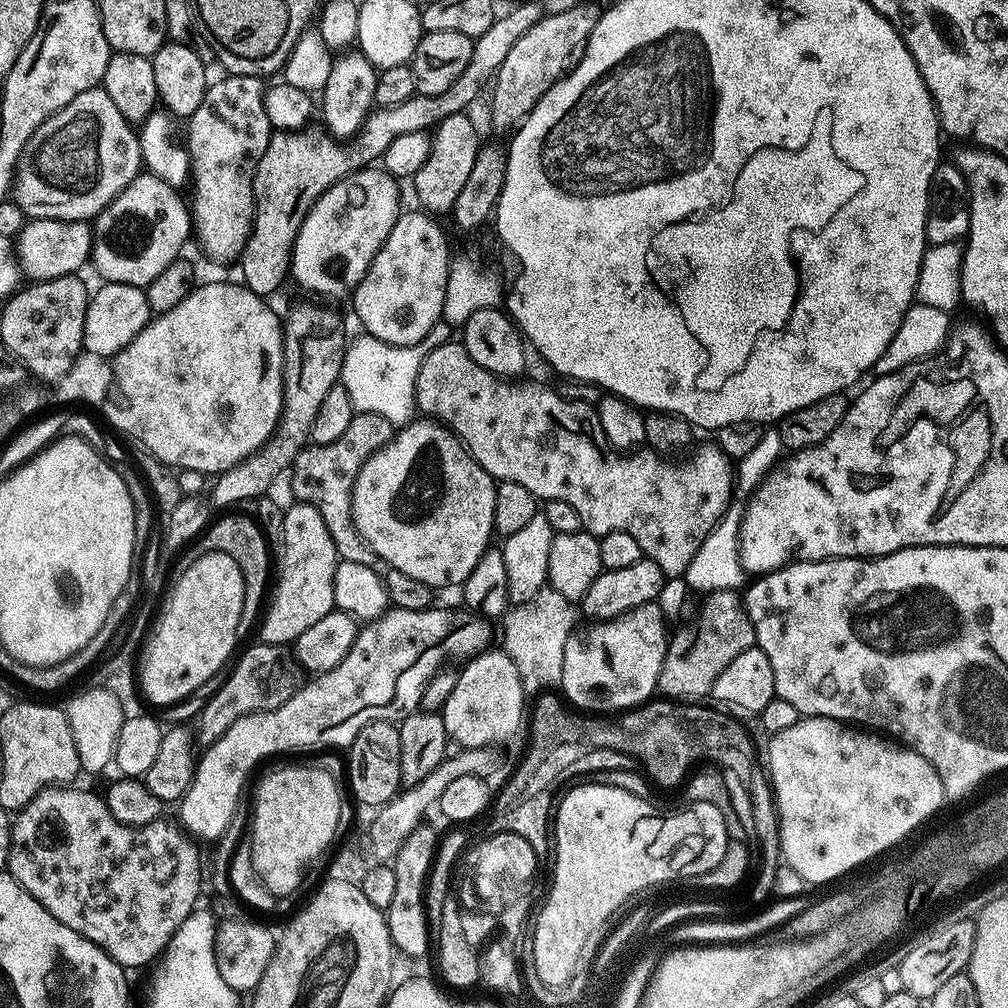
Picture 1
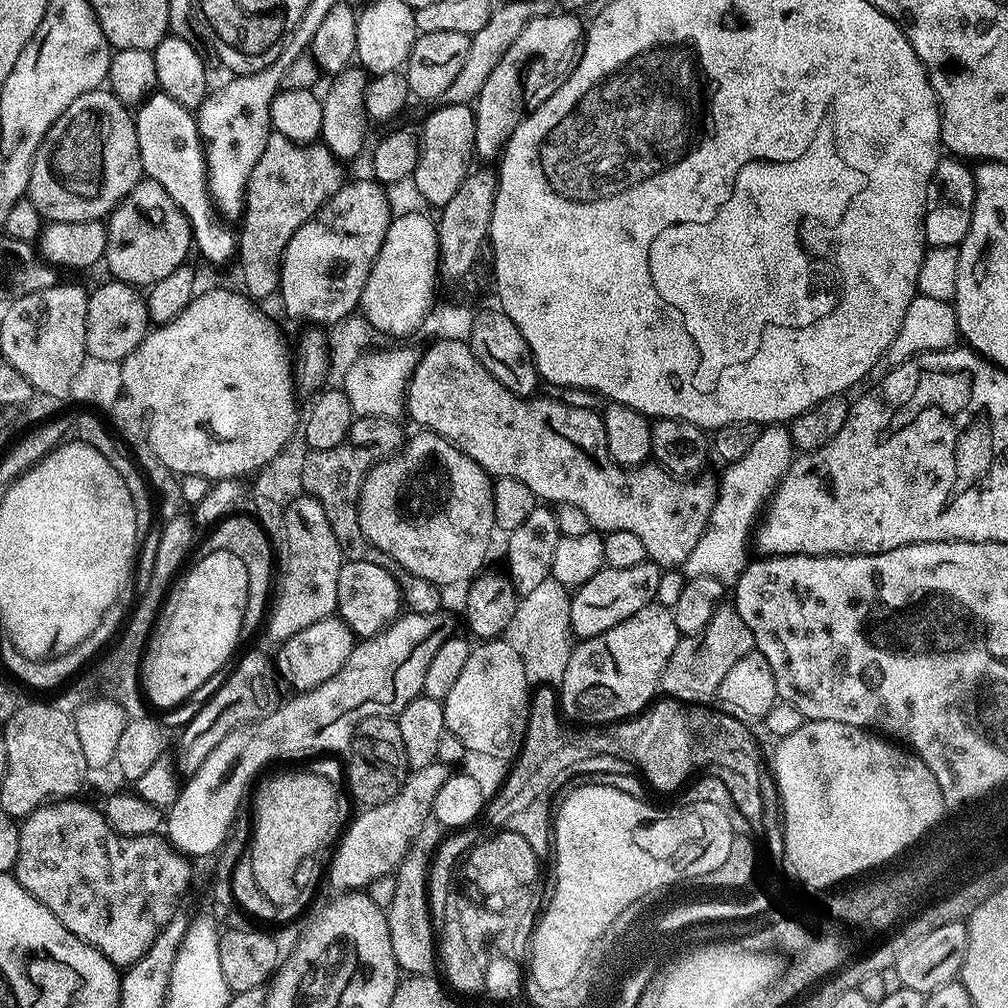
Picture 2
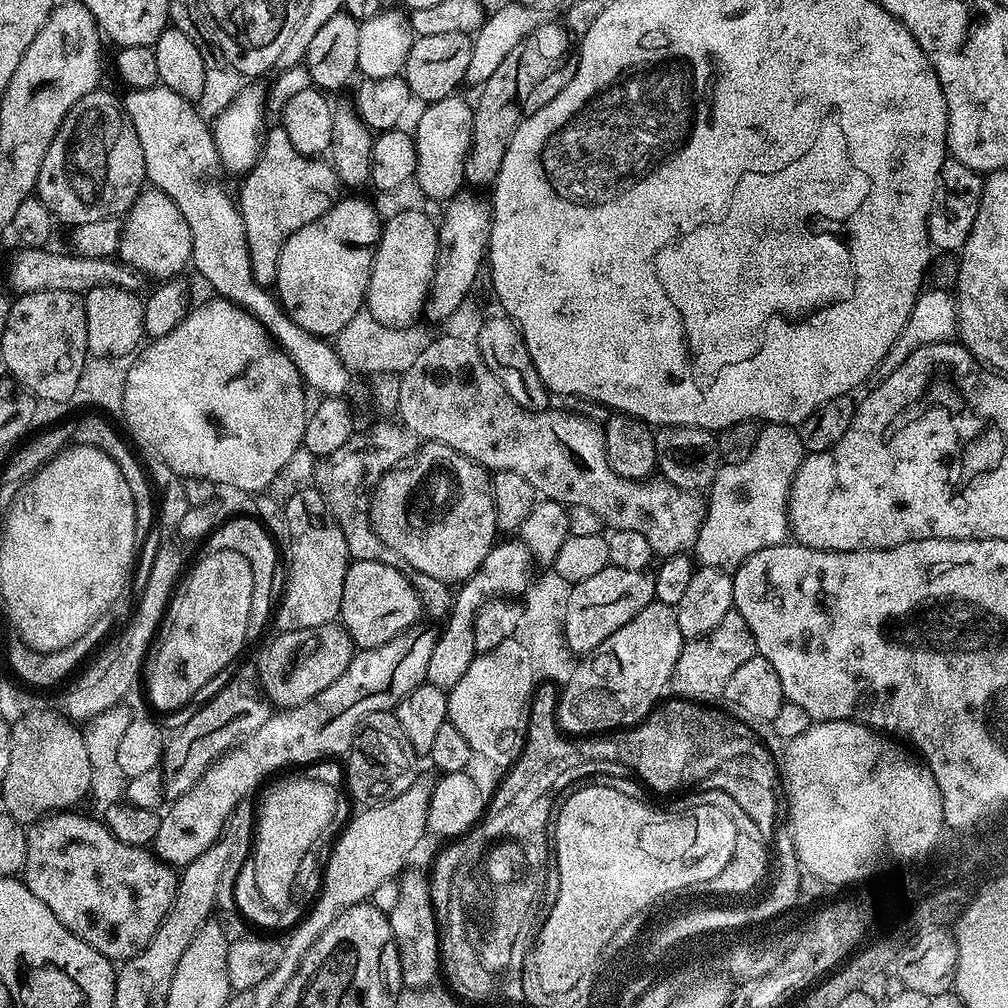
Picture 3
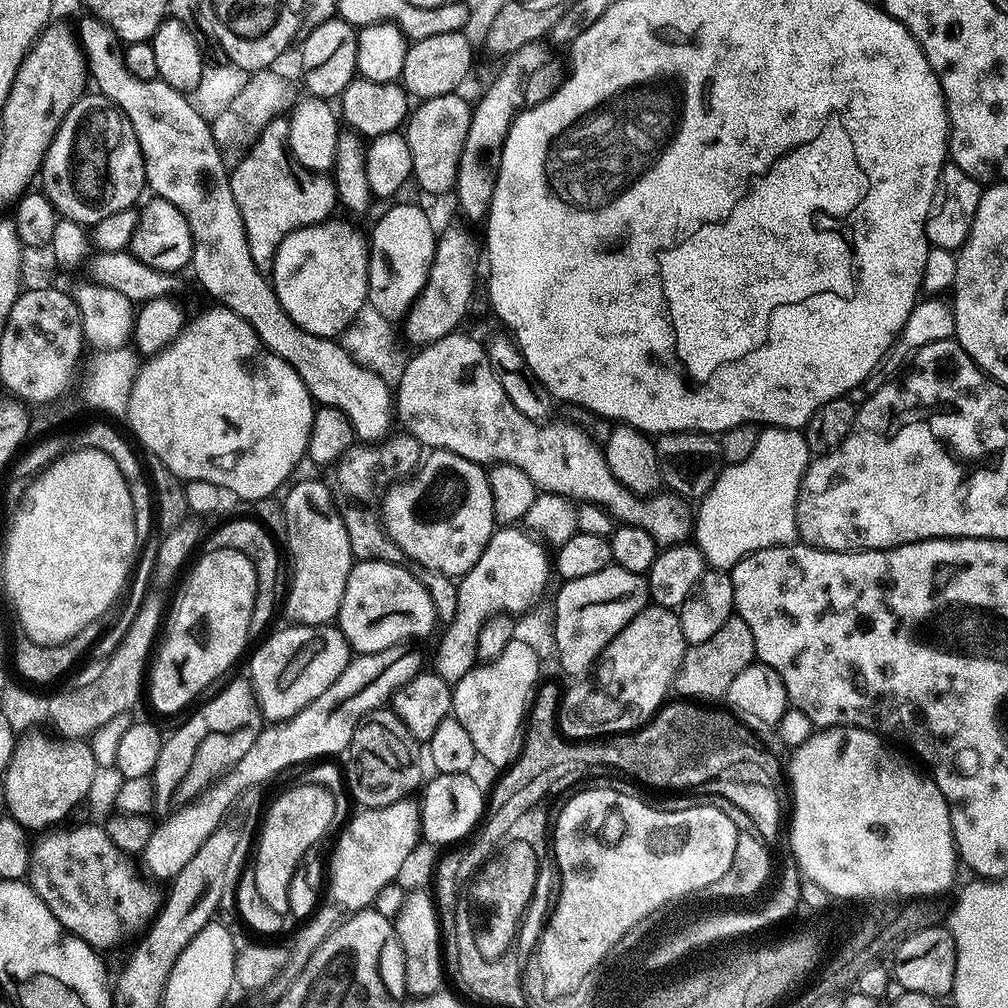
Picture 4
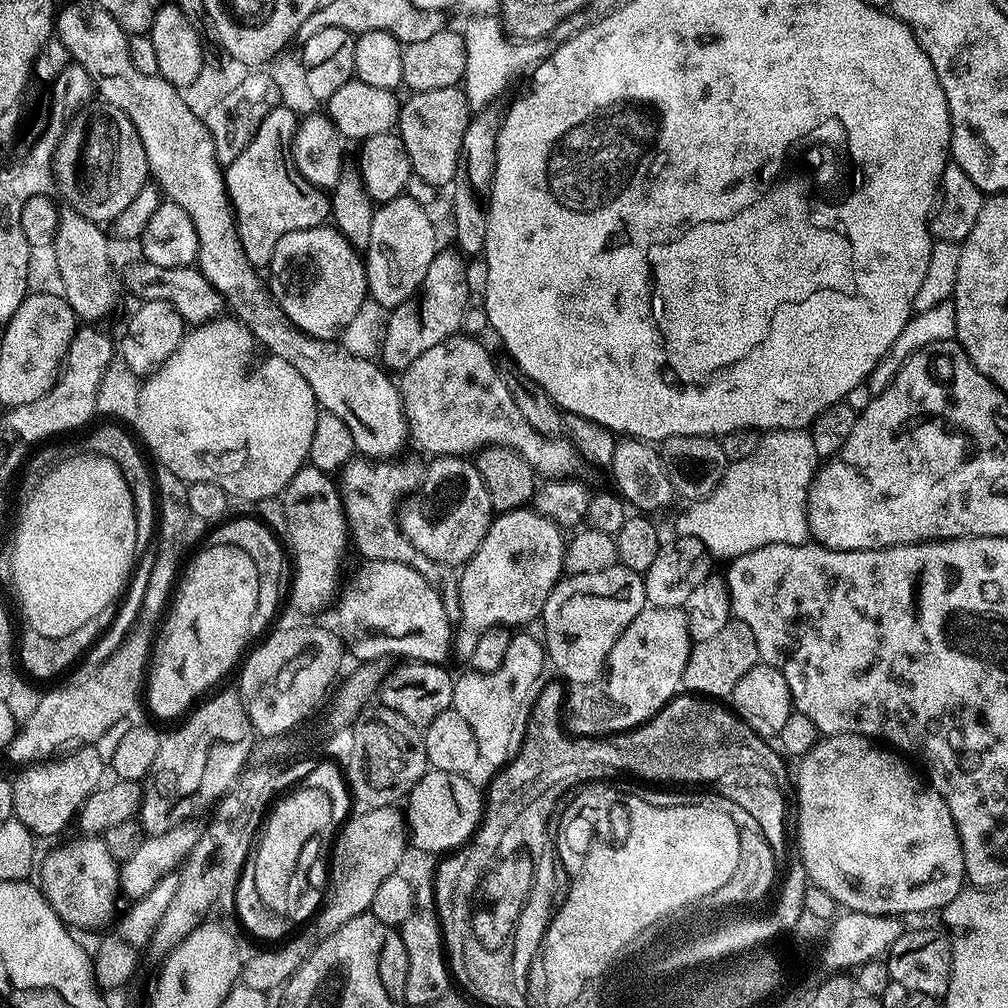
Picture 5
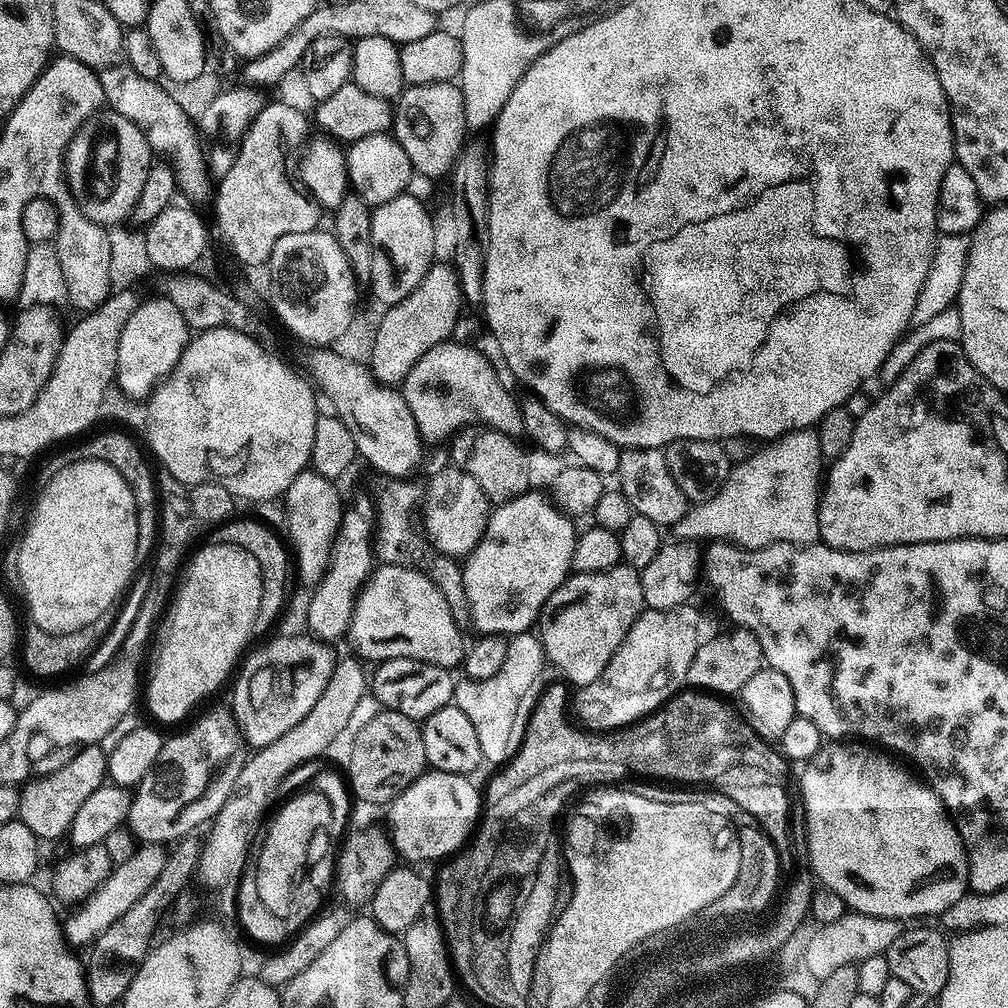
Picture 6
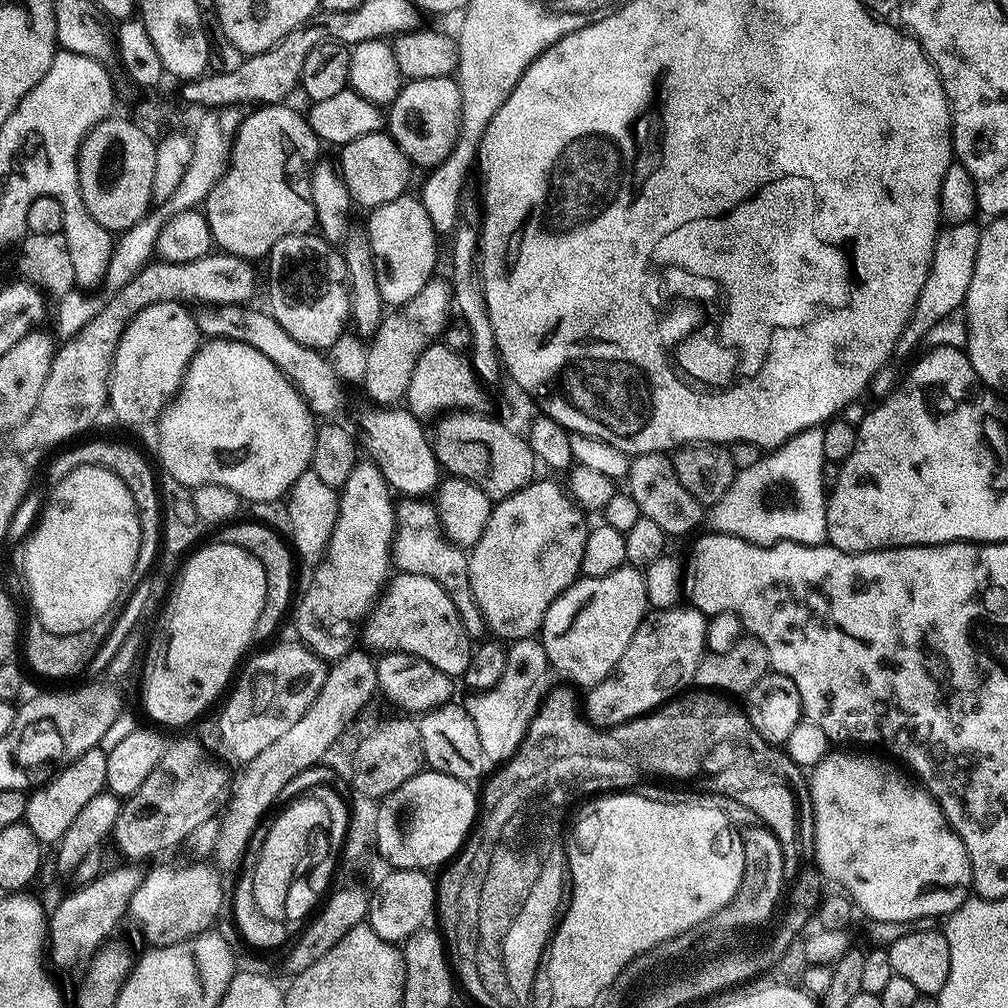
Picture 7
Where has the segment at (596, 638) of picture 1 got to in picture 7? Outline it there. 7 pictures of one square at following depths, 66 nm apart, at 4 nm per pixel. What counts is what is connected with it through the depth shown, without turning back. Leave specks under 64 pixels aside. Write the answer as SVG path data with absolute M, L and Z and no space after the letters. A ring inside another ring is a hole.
M691 606L649 611L638 630L634 630L634 638L630 638L630 646L626 646L626 654L622 654L619 669L607 680L587 689L588 697L582 700L583 715L597 728L612 728L615 724L624 724L627 720L651 712L653 708L659 708L677 695L678 690L687 689L695 681L698 662L706 655L707 628L708 620L704 613Z

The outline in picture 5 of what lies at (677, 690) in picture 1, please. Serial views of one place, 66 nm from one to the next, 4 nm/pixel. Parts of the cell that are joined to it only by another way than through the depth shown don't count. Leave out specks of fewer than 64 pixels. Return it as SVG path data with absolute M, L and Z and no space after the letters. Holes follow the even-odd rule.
M732 618L718 634L705 641L693 643L686 670L682 674L682 688L685 693L699 694L709 698L731 697L734 686L745 677L754 666L761 663L758 642L746 622Z

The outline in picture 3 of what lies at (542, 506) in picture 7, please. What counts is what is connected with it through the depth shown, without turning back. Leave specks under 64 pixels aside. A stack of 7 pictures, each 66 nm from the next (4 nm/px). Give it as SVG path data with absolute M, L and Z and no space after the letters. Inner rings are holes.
M523 542L515 543L497 543L490 550L490 554L486 554L482 566L478 566L476 573L459 585L452 602L452 612L448 615L448 619L443 621L441 628L444 629L439 629L434 654L430 654L430 666L426 677L429 683L451 690L458 682L458 678L462 678L462 674L470 670L470 662L478 655L474 646L476 615L489 598L495 596L512 598L510 596L516 595L519 597L529 588L534 576L534 573L532 574L534 560Z

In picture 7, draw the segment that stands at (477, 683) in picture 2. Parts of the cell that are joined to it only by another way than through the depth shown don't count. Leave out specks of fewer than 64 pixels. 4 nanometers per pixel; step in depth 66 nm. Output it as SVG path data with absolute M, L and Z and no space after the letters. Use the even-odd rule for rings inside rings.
M516 638L507 645L508 657L502 678L490 690L469 695L466 707L474 726L478 726L478 739L482 741L482 754L486 754L489 765L500 766L518 750L527 728L532 725L541 699L540 687L550 673L546 650L539 639Z

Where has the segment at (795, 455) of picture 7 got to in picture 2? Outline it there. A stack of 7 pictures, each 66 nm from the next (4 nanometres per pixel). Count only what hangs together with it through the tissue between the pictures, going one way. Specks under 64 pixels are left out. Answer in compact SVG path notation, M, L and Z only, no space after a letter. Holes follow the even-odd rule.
M770 424L761 427L758 438L754 441L754 446L743 458L738 458L738 462L727 465L723 469L724 477L720 480L720 489L717 487L712 501L712 513L708 519L706 530L694 546L690 558L682 565L683 573L687 579L694 577L714 577L725 586L735 585L749 563L748 556L748 535L757 527L756 519L761 519L766 505L776 495L776 488L782 482L782 478L790 470L794 459L794 445L792 442L791 431L784 424Z

